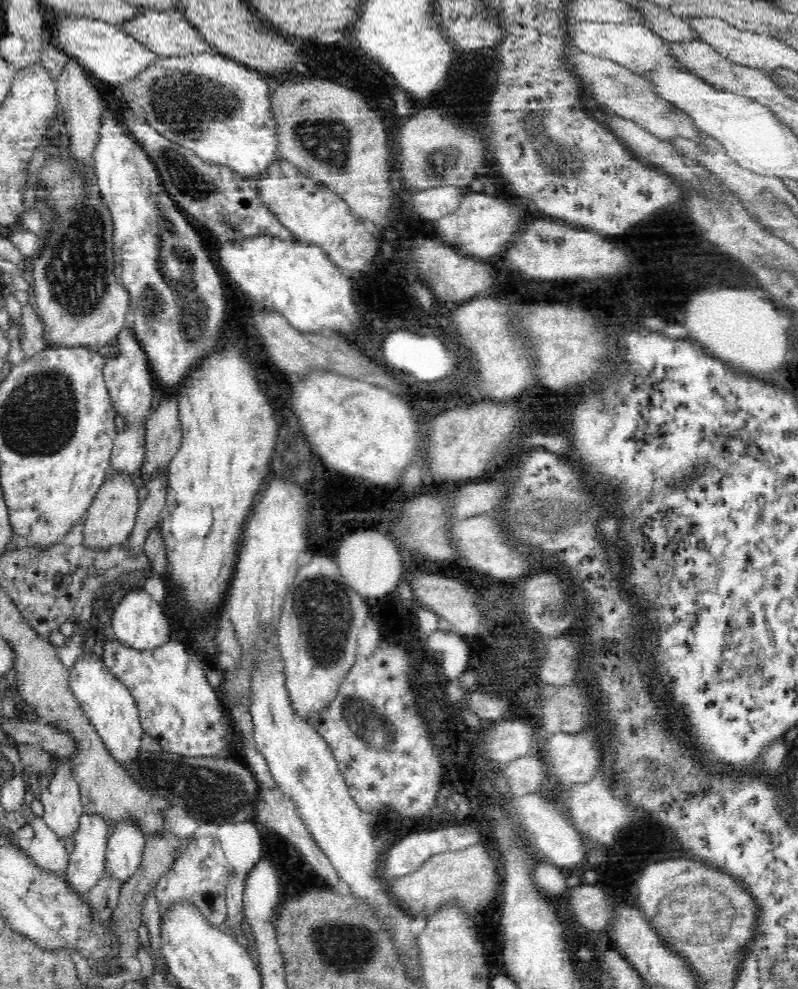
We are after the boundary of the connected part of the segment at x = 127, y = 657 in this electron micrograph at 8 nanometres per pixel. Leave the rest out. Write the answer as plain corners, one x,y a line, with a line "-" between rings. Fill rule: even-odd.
176,635
166,646
144,652
128,648
117,640
105,641
102,659
134,695
143,732
156,738
163,751
185,757
241,757
241,735
233,722
232,711
226,709
220,693
210,686
206,674
202,672
203,662
192,654
182,638

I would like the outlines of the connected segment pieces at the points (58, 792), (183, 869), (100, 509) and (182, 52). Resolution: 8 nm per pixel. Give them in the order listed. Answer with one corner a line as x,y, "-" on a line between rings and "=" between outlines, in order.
51,755
54,778
41,791
40,800
44,821
60,839
65,840
73,838
83,814
80,787
72,775
72,759
=
205,828
188,843
186,850
180,854
180,858
175,861
175,864
160,875
154,888
160,912
178,899
190,899
206,915
206,919
218,927
227,917
226,892
232,874
242,875
237,874
236,867
226,857
225,850
215,831
=
114,471
107,475
95,494
94,500
87,508
82,542
84,546
95,549
108,548
108,546
128,541
134,531
141,506
140,494
138,494
141,486
143,484
138,477
138,472
=
141,8
140,16
132,18
126,24
120,25
120,28
160,56
221,55
220,50
216,46
213,46
205,38
204,33
197,26
194,26
194,23
190,22
190,19
181,11
168,10
168,12
160,12
159,10

